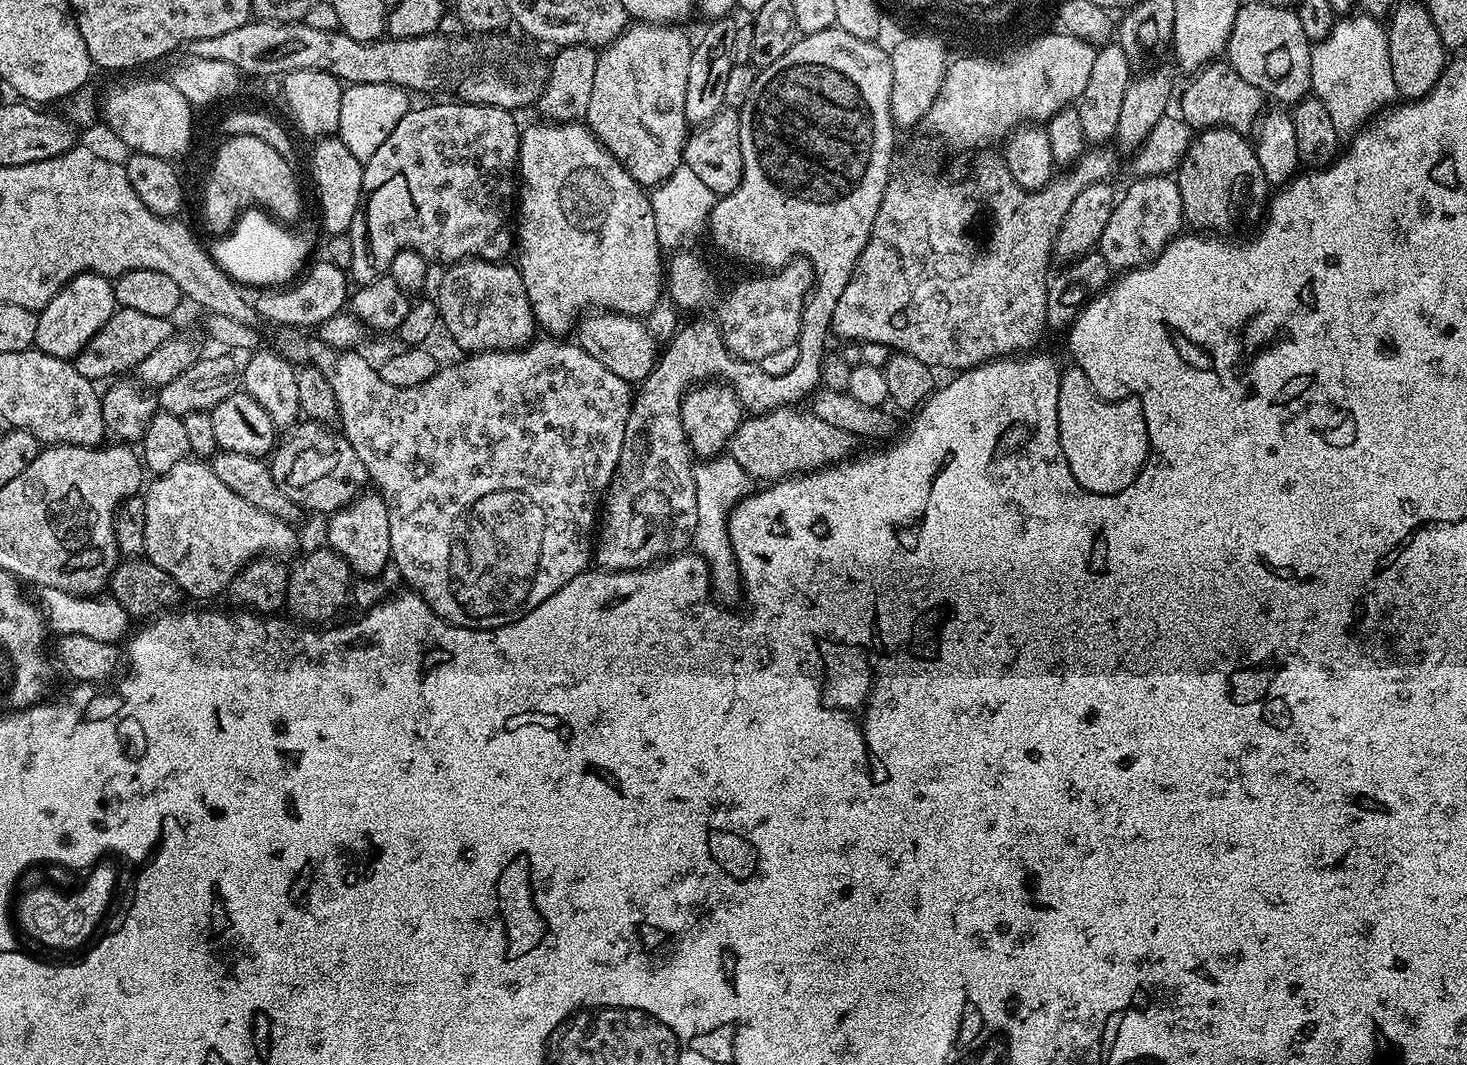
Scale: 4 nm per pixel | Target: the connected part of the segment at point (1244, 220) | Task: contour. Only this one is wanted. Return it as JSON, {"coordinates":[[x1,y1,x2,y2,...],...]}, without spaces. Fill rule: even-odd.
{"coordinates":[[1229,128,1197,131,1174,179,1178,194,1182,194,1184,219,1196,230,1232,234,1235,228,1255,225,1270,203,1270,185,1266,174,1262,174,1253,141,1245,133]]}

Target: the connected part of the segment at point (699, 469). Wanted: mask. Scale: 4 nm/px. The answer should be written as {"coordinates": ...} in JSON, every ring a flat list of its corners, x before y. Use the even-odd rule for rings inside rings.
{"coordinates":[[730,454,704,458,699,463,700,465,697,463,694,468,696,478,694,548,696,544,695,551,700,559,707,564,710,588,715,599,720,602,728,602,724,600,739,601,742,596,740,569,732,554,732,543,728,537,726,517,733,502,749,495,750,477,746,470,742,470,742,466,738,466,738,462]]}

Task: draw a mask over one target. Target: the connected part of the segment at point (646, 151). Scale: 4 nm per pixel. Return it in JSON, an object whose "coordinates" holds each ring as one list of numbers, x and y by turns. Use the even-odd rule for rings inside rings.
{"coordinates":[[629,26,597,55,593,92,586,117,587,127,604,149,642,186,661,184,681,167,686,139,686,74,690,74,693,41,680,26]]}

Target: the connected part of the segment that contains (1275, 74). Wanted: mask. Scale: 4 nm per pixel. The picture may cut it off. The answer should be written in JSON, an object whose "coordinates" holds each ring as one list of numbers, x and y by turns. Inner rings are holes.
{"coordinates":[[1266,2,1239,5,1227,44,1226,60,1265,97,1272,99,1273,96,1276,99,1273,101,1291,106,1309,95,1312,92,1311,57,1312,44,1291,7,1279,8]]}

